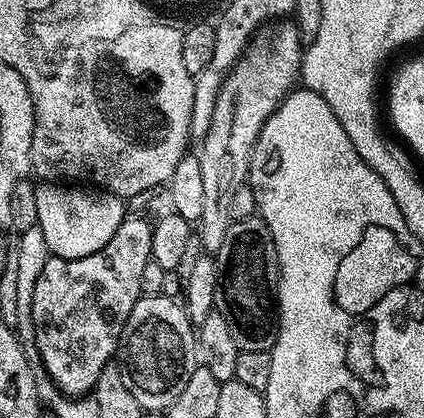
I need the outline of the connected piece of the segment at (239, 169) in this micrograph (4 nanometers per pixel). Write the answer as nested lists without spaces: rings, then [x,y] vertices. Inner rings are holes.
[[[278,22],[266,31],[247,47],[244,58],[235,63],[219,86],[208,134],[201,141],[202,152],[197,153],[200,175],[204,177],[204,211],[196,221],[196,233],[206,254],[218,253],[224,234],[228,234],[232,194],[247,183],[250,155],[264,122],[295,91],[302,74],[304,40],[297,27],[290,22]]]

